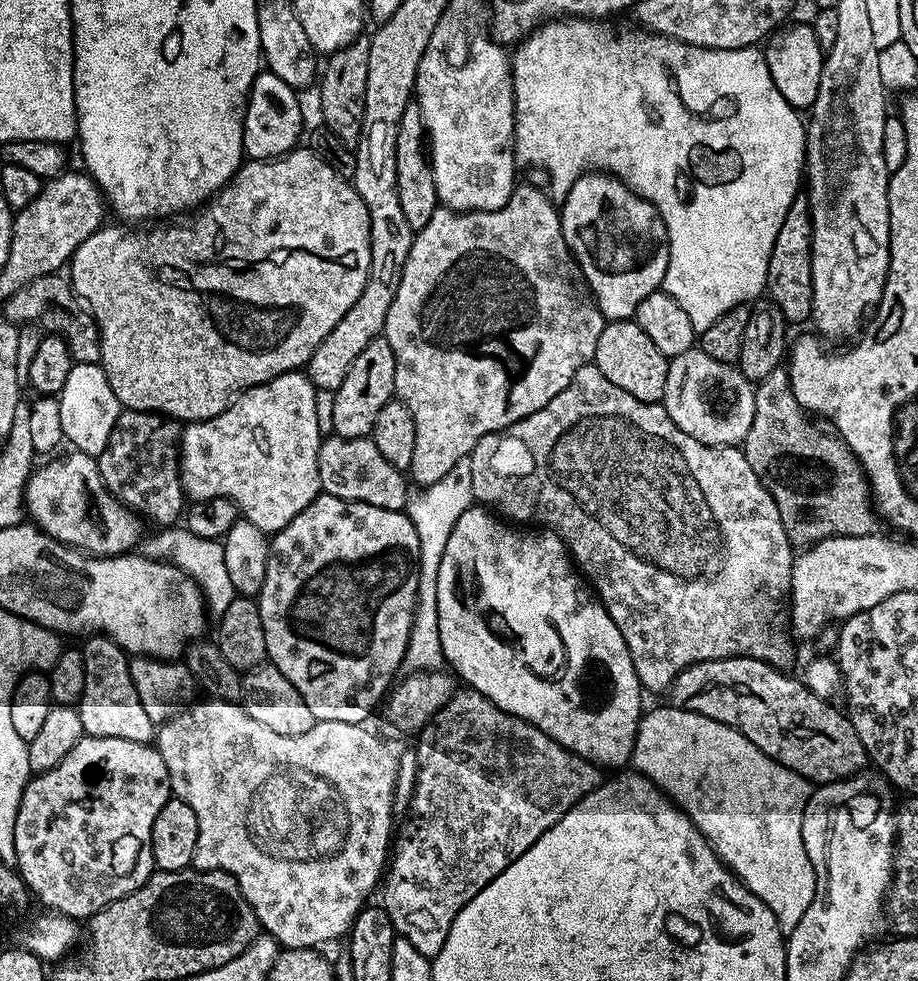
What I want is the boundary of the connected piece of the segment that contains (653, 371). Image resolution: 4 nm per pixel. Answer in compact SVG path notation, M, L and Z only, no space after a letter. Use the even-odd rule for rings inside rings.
M635 319L613 320L605 323L602 334L598 334L598 346L594 361L596 368L602 370L602 374L606 374L606 378L610 378L610 382L614 382L614 386L626 390L626 394L634 394L634 398L638 398L638 402L659 404L663 401L668 362L669 357L664 356L662 350L658 350L658 346L654 346L654 342L650 342L650 337L643 332L642 326L636 324Z

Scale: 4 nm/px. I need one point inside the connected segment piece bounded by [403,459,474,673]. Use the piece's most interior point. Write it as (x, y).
(434, 510)

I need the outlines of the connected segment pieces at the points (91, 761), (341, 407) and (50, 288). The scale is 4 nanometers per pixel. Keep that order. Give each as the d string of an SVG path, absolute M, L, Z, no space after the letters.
M85 735L54 766L45 772L37 772L29 779L22 794L22 802L18 810L18 818L14 822L14 861L15 871L20 873L20 879L24 881L25 888L33 897L36 896L44 903L45 909L58 912L62 916L71 916L73 918L91 918L96 912L100 912L110 902L138 890L148 880L154 871L152 863L152 827L154 818L158 818L158 812L166 802L173 799L172 783L170 774L166 770L166 762L162 762L162 754L151 743L143 744L142 742L126 742L126 738L98 738L97 736Z
M377 338L354 358L354 366L350 366L350 374L338 386L332 400L332 428L335 435L342 438L371 437L374 421L382 406L393 399L396 387L394 386L394 350L390 350L390 342Z
M53 274L43 276L42 278L34 278L34 282L22 286L22 290L18 290L18 294L14 294L8 300L3 301L2 308L4 308L4 312L2 312L3 319L9 320L11 324L17 326L32 326L35 325L32 324L35 320L40 320L41 326L39 325L39 327L43 329L45 333L62 337L75 363L99 364L100 327L96 324L96 320L82 303L80 297L77 296L75 290L73 290L67 275Z

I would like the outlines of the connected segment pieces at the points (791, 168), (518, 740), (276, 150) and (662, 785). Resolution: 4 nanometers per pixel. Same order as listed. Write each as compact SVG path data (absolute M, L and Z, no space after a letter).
M557 18L547 21L546 27L538 26L532 33L525 36L519 44L515 45L514 51L510 56L510 63L512 65L512 93L514 94L514 110L516 111L514 134L512 135L512 151L516 153L516 162L521 169L541 168L541 170L548 175L548 184L546 183L546 188L553 201L563 202L566 198L566 194L570 190L570 186L574 186L574 182L579 176L583 176L593 170L599 170L605 174L615 176L616 179L622 181L627 188L631 188L633 192L637 192L643 200L655 206L668 231L668 265L666 266L666 274L664 275L664 283L662 285L663 291L668 292L670 298L674 298L674 302L678 302L678 306L682 306L682 310L686 310L686 314L690 318L690 326L694 326L694 330L699 334L705 332L713 322L718 322L718 318L722 318L722 314L726 314L726 310L730 310L739 304L751 305L765 295L768 287L770 250L774 250L774 238L778 238L778 230L782 230L782 221L786 219L786 214L790 210L794 198L802 188L802 173L806 168L806 124L802 119L801 113L797 111L797 109L792 108L790 102L786 102L786 98L782 98L782 94L778 94L778 86L774 86L774 78L770 78L770 70L764 61L764 53L759 47L731 48L730 50L722 50L721 48L699 48L693 44L683 44L681 40L672 40L668 36L657 36L656 33L647 30L635 31L636 32L630 33L625 40L612 40L612 28L608 25L608 22L605 22L603 19Z
M453 691L452 697L440 707L436 717L418 734L417 740L420 741L414 745L416 785L412 791L412 799L406 808L408 821L401 828L399 825L398 835L394 840L394 851L390 856L390 865L382 880L382 892L384 888L382 907L389 914L390 922L395 928L395 935L406 938L406 942L410 942L410 946L414 946L414 950L418 950L418 954L429 958L437 956L442 950L442 946L446 942L446 934L450 930L454 918L462 910L462 906L466 906L466 902L473 900L490 881L498 878L498 874L502 874L502 870L506 870L518 857L526 854L526 850L530 850L530 846L534 846L534 842L538 842L538 838L542 838L542 834L546 834L546 830L550 830L550 826L554 826L554 822L558 822L558 818L562 818L562 814L566 814L583 796L593 792L602 783L602 772L597 765L591 764L589 760L584 760L581 756L575 756L568 748L554 742L554 738L550 738L530 722L526 722L522 718L502 710L494 702L490 702L481 692L463 691Z
M262 70L257 73L244 111L244 154L248 160L277 160L301 143L306 127L304 112L296 96L299 96L297 89L272 72Z
M663 707L643 713L631 767L647 780L653 780L656 787L691 818L698 831L708 839L708 845L716 851L716 857L774 914L781 932L792 932L794 926L802 922L806 906L816 897L814 865L802 842L802 818L810 795L809 781L791 772L785 764L762 754L762 750L738 734L738 730L699 716L697 712Z

